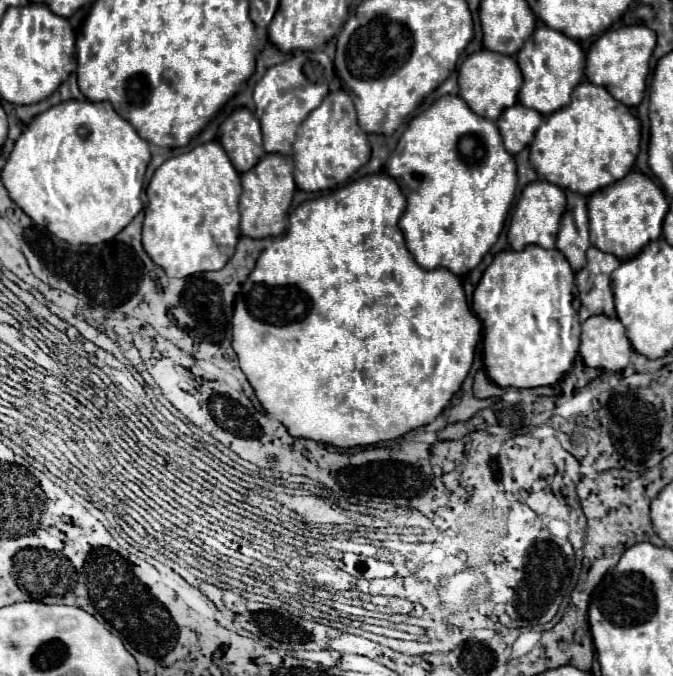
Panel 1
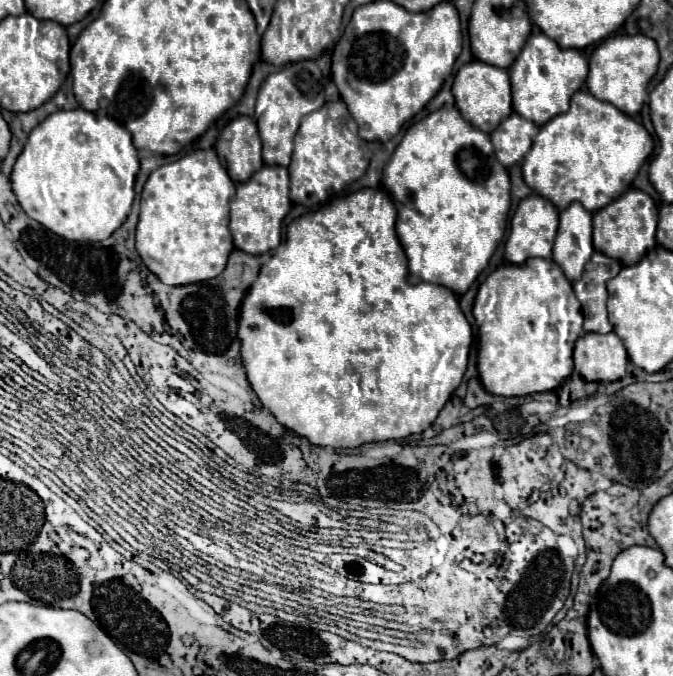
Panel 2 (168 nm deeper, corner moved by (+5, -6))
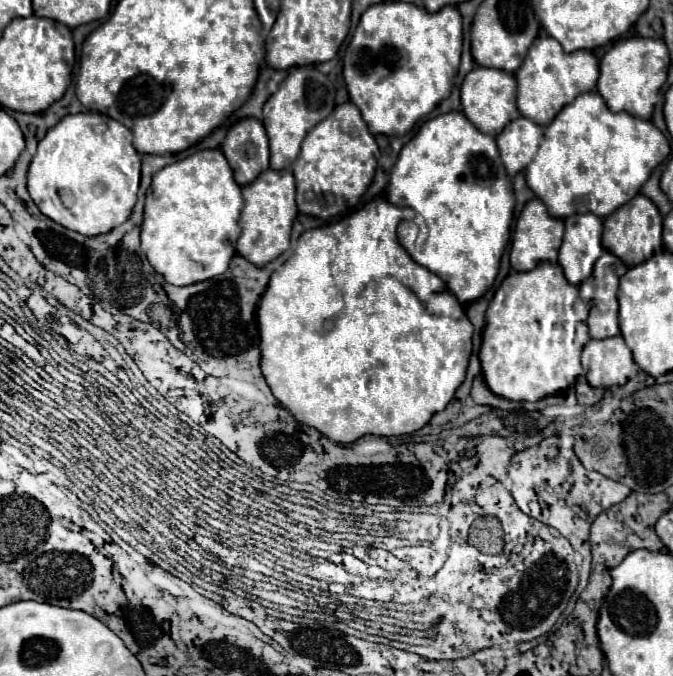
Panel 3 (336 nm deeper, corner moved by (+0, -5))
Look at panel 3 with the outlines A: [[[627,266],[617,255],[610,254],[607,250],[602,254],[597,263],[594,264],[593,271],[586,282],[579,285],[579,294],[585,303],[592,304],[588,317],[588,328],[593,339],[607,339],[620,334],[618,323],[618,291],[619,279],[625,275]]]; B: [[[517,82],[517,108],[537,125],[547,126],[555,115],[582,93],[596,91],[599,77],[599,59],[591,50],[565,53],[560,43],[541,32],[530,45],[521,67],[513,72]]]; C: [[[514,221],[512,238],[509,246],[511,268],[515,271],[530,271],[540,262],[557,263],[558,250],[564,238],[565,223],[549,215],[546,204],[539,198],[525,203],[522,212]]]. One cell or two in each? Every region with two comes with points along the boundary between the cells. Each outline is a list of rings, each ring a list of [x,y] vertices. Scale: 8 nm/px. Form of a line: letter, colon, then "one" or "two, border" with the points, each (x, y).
A: one
B: one
C: one

